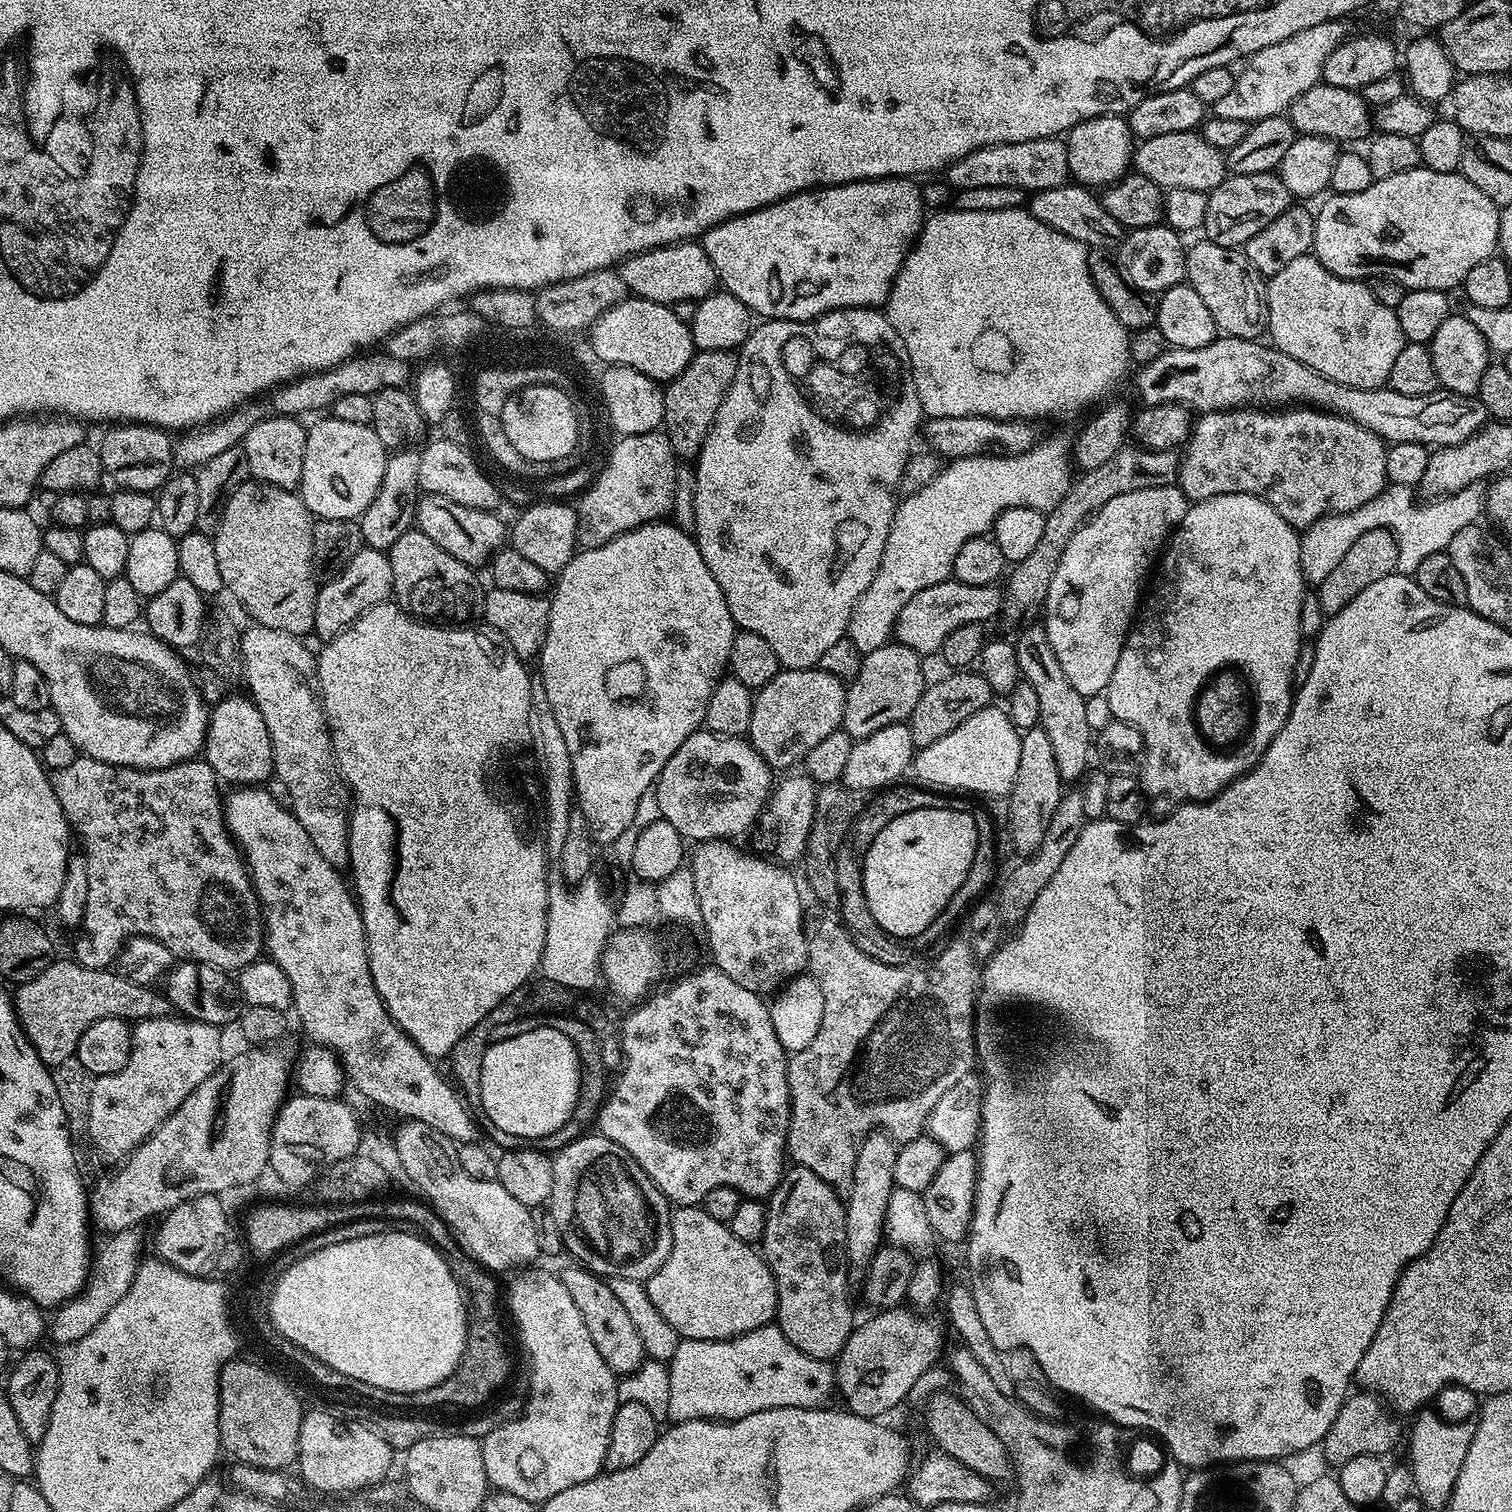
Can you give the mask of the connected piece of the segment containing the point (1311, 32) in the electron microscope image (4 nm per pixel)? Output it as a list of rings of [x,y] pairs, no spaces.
[[[1343,19],[1318,22],[1318,26],[1298,30],[1298,34],[1290,34],[1290,38],[1274,42],[1274,46],[1253,52],[1245,63],[1249,64],[1239,69],[1234,90],[1215,104],[1215,115],[1255,122],[1287,113],[1298,97],[1321,83],[1326,58],[1330,58],[1330,54],[1334,54],[1336,47],[1349,35],[1350,29],[1344,24],[1347,23]]]

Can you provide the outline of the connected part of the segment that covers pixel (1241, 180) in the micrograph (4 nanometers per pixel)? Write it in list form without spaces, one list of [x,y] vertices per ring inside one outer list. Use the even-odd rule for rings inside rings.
[[[1275,171],[1262,174],[1228,174],[1217,188],[1208,193],[1203,235],[1218,246],[1240,248],[1247,240],[1254,238],[1258,230],[1270,226],[1278,214],[1293,207],[1294,197],[1286,188],[1286,182]]]

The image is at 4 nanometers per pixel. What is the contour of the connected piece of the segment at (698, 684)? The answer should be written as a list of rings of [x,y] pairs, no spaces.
[[[668,523],[644,524],[641,528],[623,532],[622,535],[616,536],[598,548],[584,548],[577,551],[570,563],[555,577],[554,587],[550,592],[552,602],[550,622],[538,660],[543,665],[546,696],[558,717],[559,728],[562,729],[566,760],[570,765],[570,778],[572,774],[572,784],[576,787],[575,803],[592,826],[596,824],[627,826],[633,823],[638,800],[642,794],[659,780],[660,772],[674,754],[674,750],[678,750],[678,746],[686,742],[688,735],[703,725],[710,694],[716,689],[716,683],[725,675],[732,643],[738,631],[726,598],[718,582],[714,582],[714,574],[710,574],[710,566],[706,566],[695,539],[689,533],[687,536],[682,529]]]

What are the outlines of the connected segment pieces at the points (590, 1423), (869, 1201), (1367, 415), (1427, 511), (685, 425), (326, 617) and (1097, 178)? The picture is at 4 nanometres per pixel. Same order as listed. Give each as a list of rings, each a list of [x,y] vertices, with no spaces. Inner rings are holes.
[[[524,1270],[520,1277],[517,1278],[516,1281],[513,1282],[512,1285],[508,1288],[508,1308],[512,1311],[512,1320],[516,1323],[516,1328],[520,1331],[520,1340],[524,1343],[524,1348],[528,1351],[528,1356],[532,1359],[532,1377],[528,1380],[528,1400],[526,1396],[526,1403],[523,1405],[522,1414],[517,1416],[515,1420],[509,1420],[500,1425],[498,1430],[494,1430],[490,1433],[490,1435],[483,1437],[482,1443],[480,1445],[480,1449],[482,1450],[482,1462],[486,1466],[486,1474],[488,1475],[489,1485],[493,1489],[499,1490],[501,1492],[509,1492],[510,1494],[518,1494],[518,1498],[526,1498],[527,1500],[533,1502],[543,1502],[549,1500],[550,1498],[554,1498],[556,1494],[562,1494],[564,1490],[570,1490],[572,1486],[578,1486],[578,1482],[586,1482],[587,1480],[593,1480],[594,1477],[601,1475],[605,1471],[606,1465],[604,1463],[604,1459],[606,1458],[606,1454],[608,1453],[608,1443],[610,1442],[610,1434],[612,1433],[612,1423],[614,1422],[614,1414],[616,1413],[616,1409],[620,1407],[622,1403],[622,1399],[620,1396],[620,1389],[618,1387],[618,1376],[617,1373],[614,1373],[610,1370],[610,1366],[606,1366],[606,1362],[602,1358],[602,1354],[598,1354],[598,1346],[594,1346],[594,1342],[590,1338],[590,1334],[588,1333],[588,1327],[586,1326],[586,1322],[582,1322],[582,1314],[578,1314],[578,1306],[574,1306],[574,1298],[570,1298],[570,1293],[566,1291],[566,1286],[563,1282],[560,1281],[559,1275],[554,1271],[552,1272],[528,1272],[532,1270]]]
[[[877,1130],[861,1141],[856,1150],[852,1184],[846,1193],[844,1209],[844,1242],[843,1251],[848,1251],[848,1260],[857,1264],[860,1270],[867,1269],[872,1257],[880,1251],[884,1235],[884,1215],[890,1202],[893,1190],[892,1175],[898,1151],[897,1141],[887,1132]]]
[[[1221,335],[1219,338],[1212,340],[1206,346],[1198,346],[1197,348],[1173,348],[1165,347],[1164,353],[1158,358],[1154,358],[1154,362],[1143,365],[1139,369],[1140,372],[1136,376],[1136,392],[1140,395],[1140,404],[1147,406],[1150,404],[1183,404],[1189,409],[1197,410],[1201,413],[1215,412],[1225,408],[1242,408],[1245,406],[1260,406],[1265,402],[1263,400],[1288,400],[1284,402],[1311,402],[1313,405],[1319,406],[1329,412],[1336,412],[1339,416],[1350,418],[1354,422],[1363,425],[1364,428],[1369,428],[1380,436],[1380,439],[1392,444],[1401,444],[1402,442],[1414,442],[1415,444],[1423,444],[1425,446],[1447,446],[1450,444],[1461,444],[1466,442],[1466,438],[1476,435],[1485,424],[1489,423],[1490,417],[1488,411],[1482,406],[1482,402],[1476,396],[1459,396],[1453,392],[1437,390],[1431,392],[1428,396],[1411,396],[1410,394],[1398,394],[1398,390],[1390,387],[1382,388],[1351,388],[1350,386],[1342,386],[1338,382],[1334,382],[1330,378],[1326,378],[1322,374],[1318,374],[1314,370],[1310,370],[1302,362],[1298,362],[1294,358],[1290,358],[1286,354],[1276,351],[1275,348],[1267,343],[1257,342],[1256,340],[1243,340],[1242,338],[1234,338],[1233,336]]]
[[[1481,483],[1472,484],[1455,494],[1435,497],[1422,504],[1416,504],[1415,489],[1409,484],[1399,485],[1400,500],[1404,505],[1397,516],[1385,515],[1383,527],[1392,533],[1399,547],[1397,573],[1399,575],[1415,575],[1419,563],[1430,554],[1445,551],[1454,535],[1466,526],[1475,523],[1480,517],[1482,506],[1486,504],[1486,490]]]
[[[697,351],[686,366],[686,370],[682,370],[682,374],[667,381],[664,388],[662,430],[670,438],[670,446],[681,461],[692,462],[700,455],[708,431],[712,429],[712,423],[718,414],[718,406],[722,406],[724,396],[734,382],[736,357],[735,351]]]
[[[367,546],[361,549],[353,554],[352,561],[341,570],[340,576],[334,577],[329,584],[319,585],[314,606],[314,632],[321,636],[321,641],[332,640],[351,621],[363,616],[375,604],[385,603],[393,595],[388,553],[376,552]]]
[[[1099,116],[1078,122],[1066,134],[1066,158],[1071,179],[1089,190],[1116,184],[1134,160],[1134,137],[1124,116]]]

